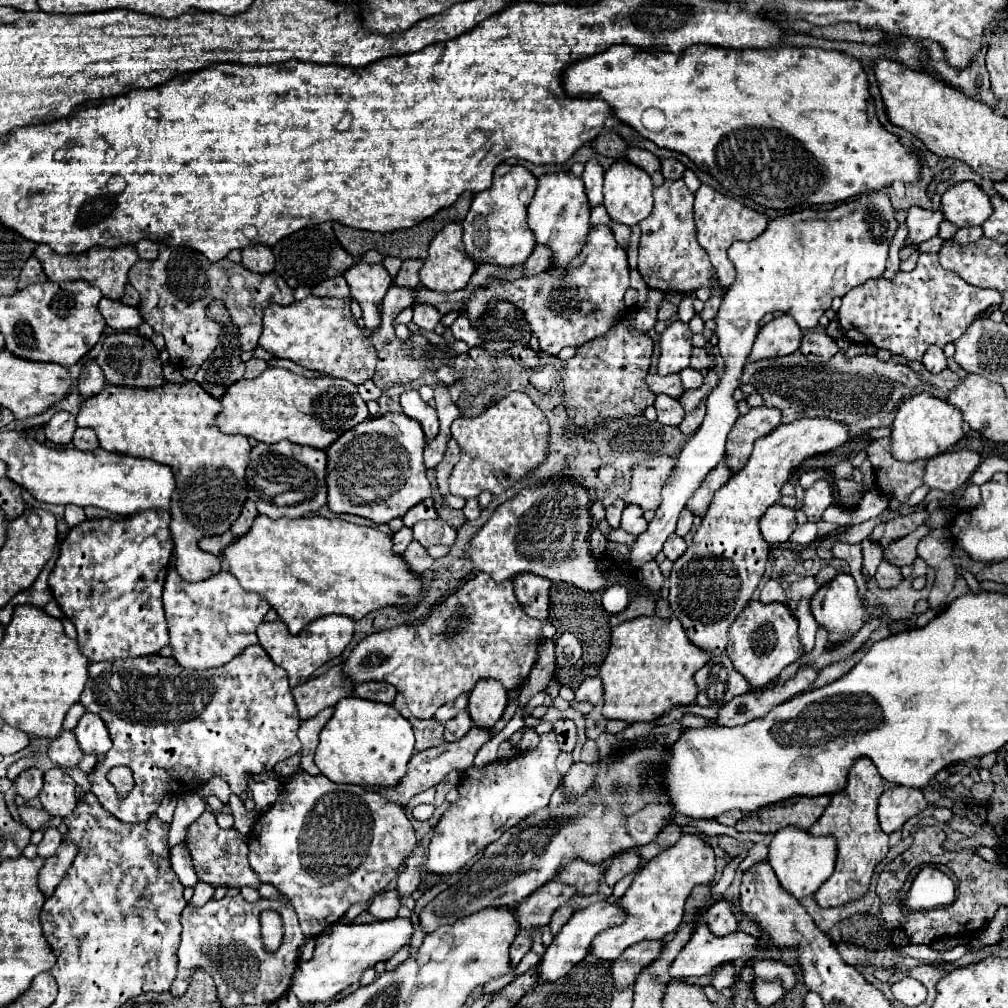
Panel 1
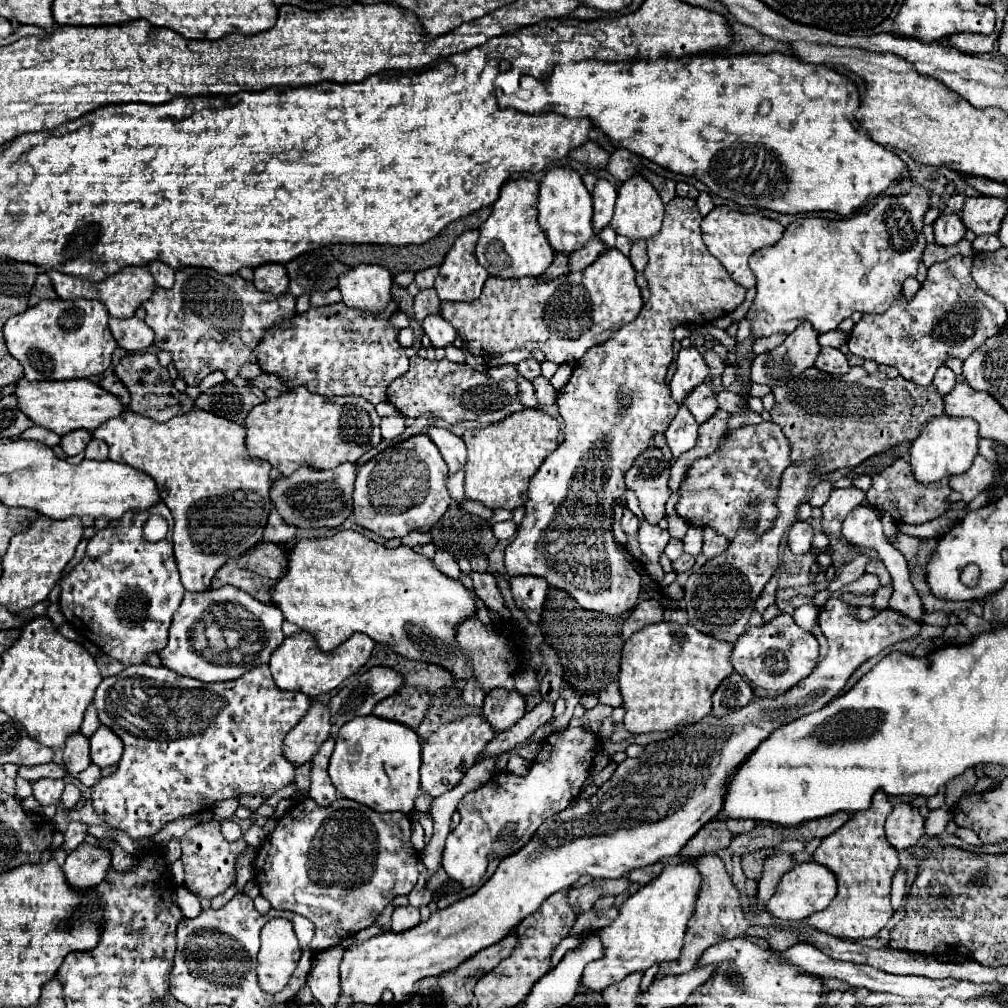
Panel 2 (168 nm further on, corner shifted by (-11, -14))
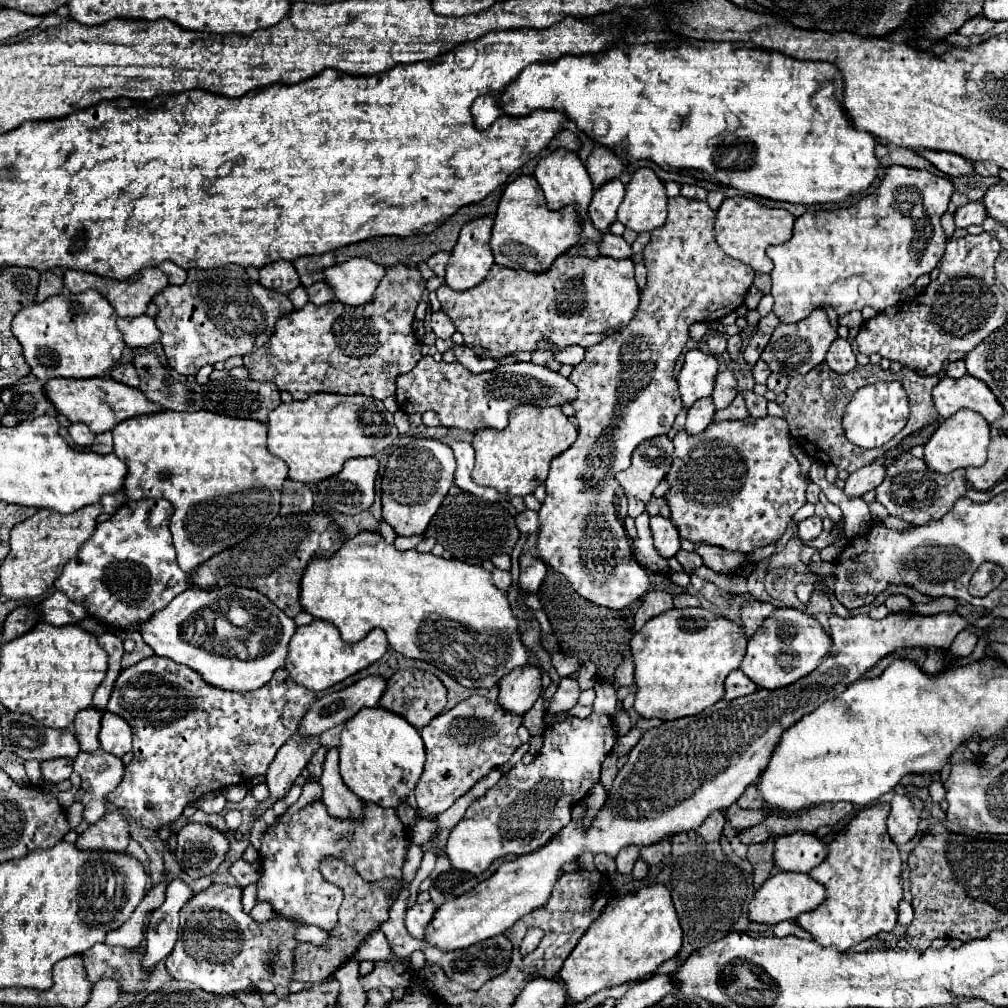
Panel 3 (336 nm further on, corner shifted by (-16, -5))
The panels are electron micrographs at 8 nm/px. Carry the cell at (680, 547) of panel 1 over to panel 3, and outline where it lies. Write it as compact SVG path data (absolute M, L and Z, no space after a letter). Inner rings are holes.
M682 550L682 554L676 556L676 560L682 564L682 568L684 568L686 574L692 574L694 568L700 568L702 566L702 558L696 556L694 552L686 552L686 550Z

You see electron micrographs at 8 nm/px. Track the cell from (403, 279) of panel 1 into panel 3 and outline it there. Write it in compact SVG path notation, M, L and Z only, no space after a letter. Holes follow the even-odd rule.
M436 252L434 256L430 256L426 260L426 264L434 270L436 276L444 276L444 268L446 268L446 262L450 258L450 252Z

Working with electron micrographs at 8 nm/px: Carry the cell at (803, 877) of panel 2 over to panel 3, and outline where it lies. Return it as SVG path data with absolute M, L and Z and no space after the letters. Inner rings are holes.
M776 872L774 876L770 876L756 890L756 894L754 894L754 898L748 906L748 918L752 922L758 922L758 924L776 926L782 920L794 920L802 912L814 910L816 906L820 906L822 900L824 900L824 886L820 886L818 882L812 882L808 878L808 874L802 874L802 872Z

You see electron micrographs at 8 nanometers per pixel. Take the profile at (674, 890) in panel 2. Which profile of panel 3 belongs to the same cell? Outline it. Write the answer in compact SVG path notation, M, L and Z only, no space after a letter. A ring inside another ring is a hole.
M664 884L640 888L634 894L624 894L608 904L602 916L588 928L584 938L566 958L558 978L564 982L574 1004L602 988L620 986L632 980L646 980L656 974L656 968L682 948L682 928L672 906L672 898Z

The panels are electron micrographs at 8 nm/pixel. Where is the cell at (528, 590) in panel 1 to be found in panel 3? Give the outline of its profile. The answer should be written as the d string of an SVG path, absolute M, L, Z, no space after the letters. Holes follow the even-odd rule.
M530 552L520 556L520 578L518 578L520 588L536 592L544 574L546 574L546 564L538 556L532 556Z

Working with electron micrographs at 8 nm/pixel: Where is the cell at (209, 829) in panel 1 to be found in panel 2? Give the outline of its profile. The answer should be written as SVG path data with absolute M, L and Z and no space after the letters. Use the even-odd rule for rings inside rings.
M213 819L205 825L195 825L181 837L183 847L183 865L185 865L185 885L205 899L213 899L221 895L227 887L231 887L237 879L237 859L246 849L247 844L243 838L235 842L225 841L219 829L219 821Z

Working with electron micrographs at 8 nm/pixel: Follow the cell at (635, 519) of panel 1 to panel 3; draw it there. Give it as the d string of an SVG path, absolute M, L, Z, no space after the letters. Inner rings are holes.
M654 516L650 518L650 528L654 534L654 546L658 548L660 556L664 558L674 558L680 552L680 538L676 534L674 524L668 518Z

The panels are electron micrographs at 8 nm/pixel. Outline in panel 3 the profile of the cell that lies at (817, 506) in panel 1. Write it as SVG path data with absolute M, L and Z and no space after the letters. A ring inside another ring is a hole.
M870 462L862 468L858 468L856 472L852 472L846 480L844 492L848 496L860 496L866 494L868 490L874 490L876 486L882 484L882 478L886 474L886 466L878 464L878 462Z

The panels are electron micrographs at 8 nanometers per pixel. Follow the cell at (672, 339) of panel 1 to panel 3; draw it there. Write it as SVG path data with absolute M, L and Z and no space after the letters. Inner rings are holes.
M702 350L686 352L684 366L678 374L678 386L684 406L690 408L696 400L712 396L718 374L718 360Z

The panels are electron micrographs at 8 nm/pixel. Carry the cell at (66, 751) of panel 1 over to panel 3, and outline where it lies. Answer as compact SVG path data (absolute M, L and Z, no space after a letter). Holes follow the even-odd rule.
M94 706L84 708L84 710L80 710L80 714L76 714L74 734L76 734L82 750L92 752L92 750L100 748L100 744L98 744L100 720L102 720L102 712L98 708L94 708Z

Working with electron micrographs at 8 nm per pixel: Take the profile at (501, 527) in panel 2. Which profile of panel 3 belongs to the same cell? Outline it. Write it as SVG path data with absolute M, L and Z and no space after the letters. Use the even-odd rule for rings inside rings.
M526 510L522 514L516 516L516 526L522 532L530 532L530 534L538 534L540 532L540 520L538 520L538 512Z

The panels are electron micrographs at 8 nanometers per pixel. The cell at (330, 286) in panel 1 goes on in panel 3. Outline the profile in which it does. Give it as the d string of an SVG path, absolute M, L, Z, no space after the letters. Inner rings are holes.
M314 282L312 286L306 288L306 292L308 292L310 302L316 304L316 306L322 306L322 304L332 302L332 290L324 282Z

